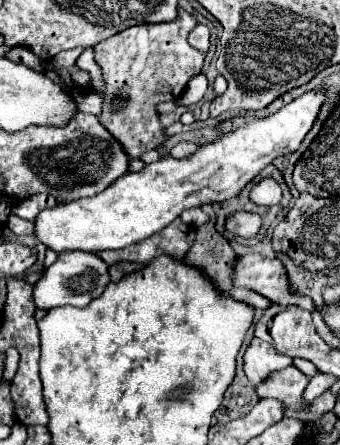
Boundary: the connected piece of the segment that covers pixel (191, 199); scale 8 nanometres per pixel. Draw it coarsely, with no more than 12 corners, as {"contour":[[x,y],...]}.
{"contour":[[321,92],[45,208],[55,254],[141,242],[237,196],[311,130]]}

